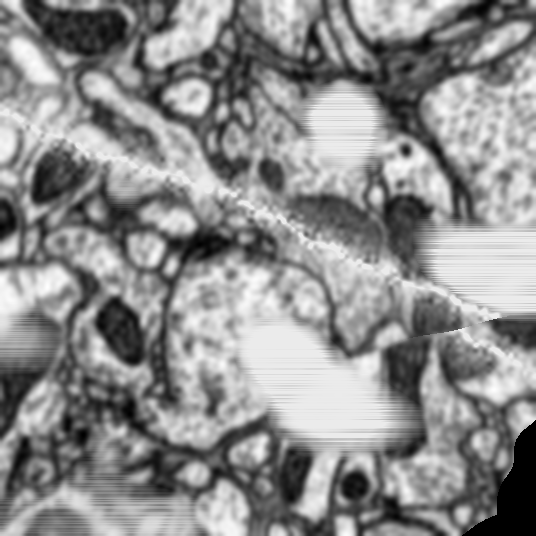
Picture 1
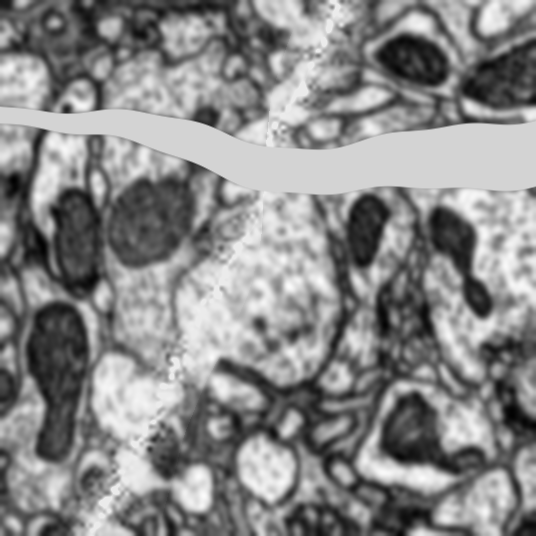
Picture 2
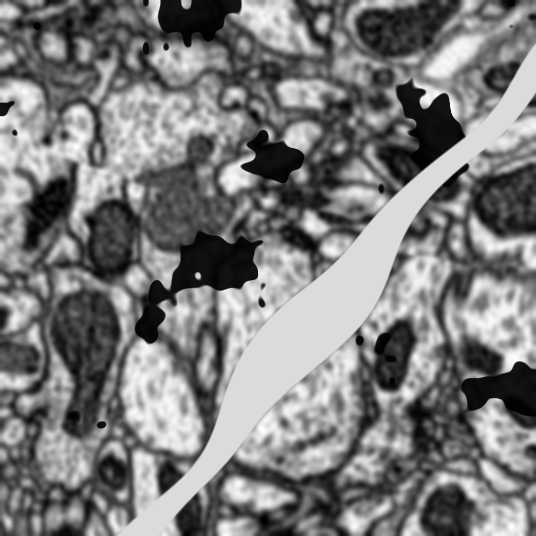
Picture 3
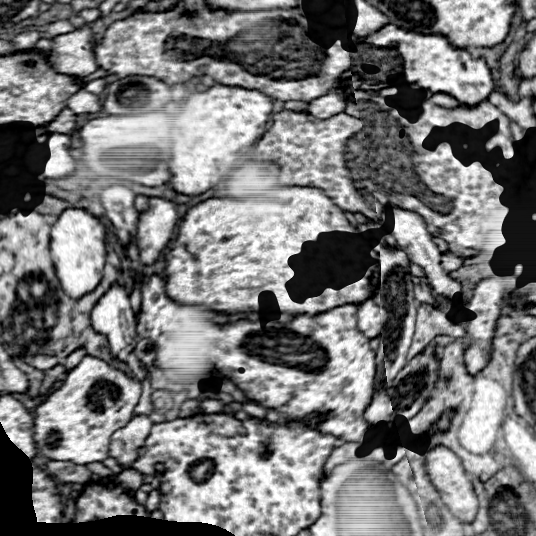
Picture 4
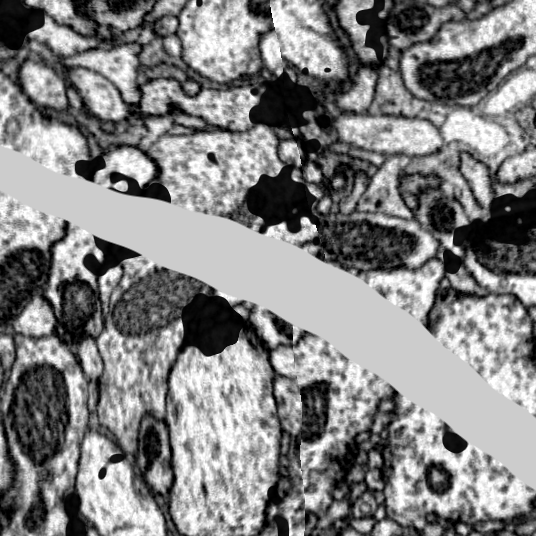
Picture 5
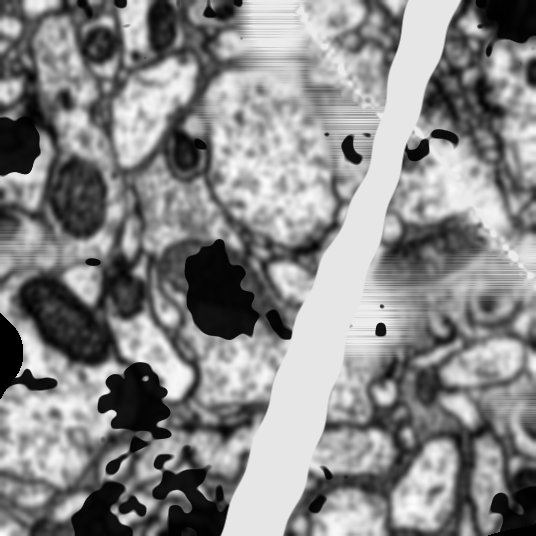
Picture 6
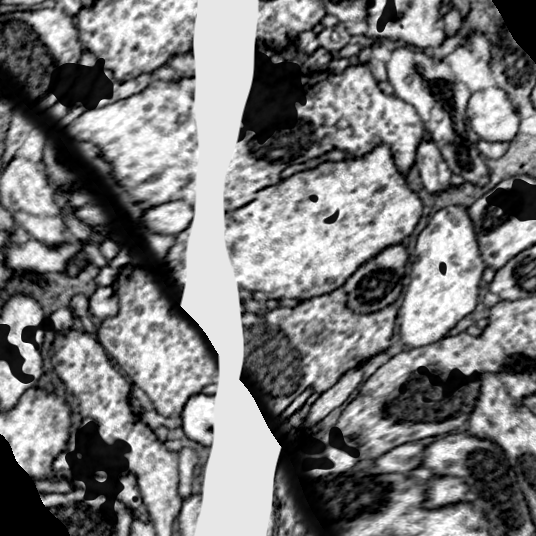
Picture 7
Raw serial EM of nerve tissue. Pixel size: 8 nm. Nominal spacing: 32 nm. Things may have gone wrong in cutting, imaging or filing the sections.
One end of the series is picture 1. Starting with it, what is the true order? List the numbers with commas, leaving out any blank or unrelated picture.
1, 2, 3, 4, 5, 6, 7

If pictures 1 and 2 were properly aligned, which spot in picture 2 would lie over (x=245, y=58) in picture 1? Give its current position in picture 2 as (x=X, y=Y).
(x=224, y=17)

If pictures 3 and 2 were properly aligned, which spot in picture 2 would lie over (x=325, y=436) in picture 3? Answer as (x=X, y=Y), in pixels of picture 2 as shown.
(x=300, y=336)

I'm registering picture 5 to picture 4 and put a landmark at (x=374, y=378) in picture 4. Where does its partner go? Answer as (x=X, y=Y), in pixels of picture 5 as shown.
(x=387, y=265)

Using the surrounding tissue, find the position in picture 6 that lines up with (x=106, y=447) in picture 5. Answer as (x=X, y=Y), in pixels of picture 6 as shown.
(x=140, y=157)

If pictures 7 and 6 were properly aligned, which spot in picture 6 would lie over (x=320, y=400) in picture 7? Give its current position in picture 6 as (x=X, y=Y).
(x=137, y=253)

